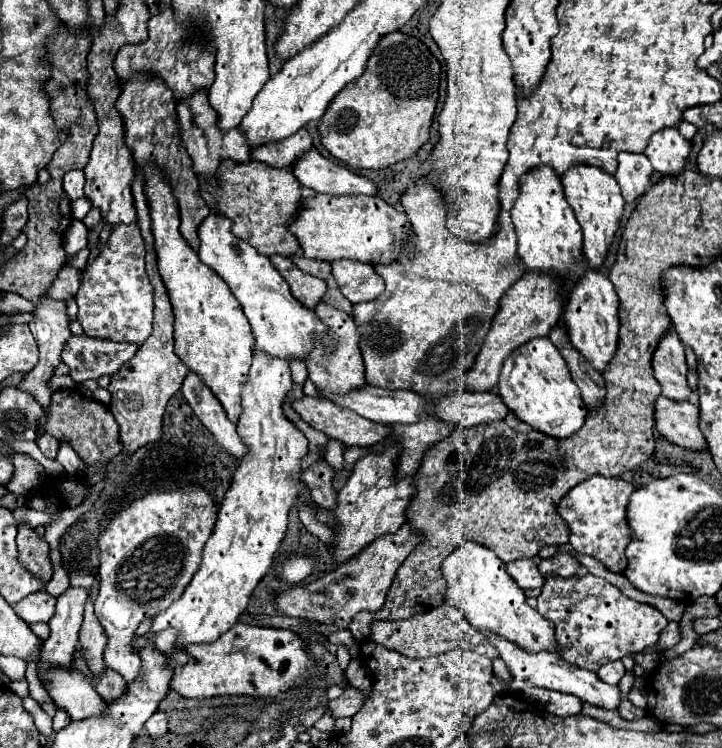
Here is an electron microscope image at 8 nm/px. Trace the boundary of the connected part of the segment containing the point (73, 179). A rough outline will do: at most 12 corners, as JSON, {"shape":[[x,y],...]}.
{"shape":[[84,172],[64,174],[64,192],[70,200],[84,196]]}

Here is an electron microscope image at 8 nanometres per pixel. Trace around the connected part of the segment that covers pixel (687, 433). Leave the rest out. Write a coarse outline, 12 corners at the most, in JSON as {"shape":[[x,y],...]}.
{"shape":[[658,396],[656,430],[670,442],[702,450],[696,404]]}

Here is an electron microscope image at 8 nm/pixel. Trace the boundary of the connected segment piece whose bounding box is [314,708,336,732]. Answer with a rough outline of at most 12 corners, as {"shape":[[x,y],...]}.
{"shape":[[332,710],[324,712],[324,718],[316,722],[316,730],[332,732],[336,720],[332,718]]}

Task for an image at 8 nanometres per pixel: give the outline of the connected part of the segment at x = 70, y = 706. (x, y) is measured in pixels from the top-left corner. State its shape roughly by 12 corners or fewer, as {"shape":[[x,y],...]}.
{"shape":[[50,668],[48,694],[72,720],[104,712],[88,678]]}

